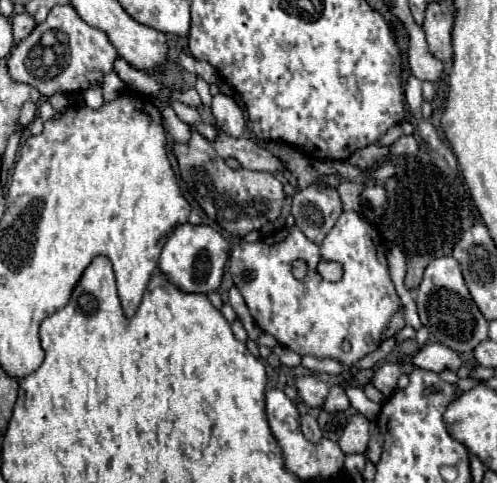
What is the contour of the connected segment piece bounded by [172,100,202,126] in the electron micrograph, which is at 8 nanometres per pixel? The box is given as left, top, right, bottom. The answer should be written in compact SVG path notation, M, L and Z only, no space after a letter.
M172 102L172 106L174 106L174 112L178 114L178 118L182 120L182 122L186 122L186 124L190 124L190 126L196 126L196 124L200 124L202 122L202 116L200 116L200 112L196 110L196 108L190 108L190 106L186 106L186 104L180 104L180 102Z

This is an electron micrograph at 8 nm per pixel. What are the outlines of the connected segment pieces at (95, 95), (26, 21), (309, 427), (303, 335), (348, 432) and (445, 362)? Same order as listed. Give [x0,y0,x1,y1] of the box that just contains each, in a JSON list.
[[82,84,104,110],[12,12,36,42],[300,414,322,442],[230,212,400,368],[340,414,370,454],[404,344,462,372]]

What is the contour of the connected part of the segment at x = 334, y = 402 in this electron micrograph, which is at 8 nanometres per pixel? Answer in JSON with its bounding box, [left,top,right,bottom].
[322,386,350,412]

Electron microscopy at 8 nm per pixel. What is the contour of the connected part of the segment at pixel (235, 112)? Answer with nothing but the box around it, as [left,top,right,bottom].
[212,94,246,138]

